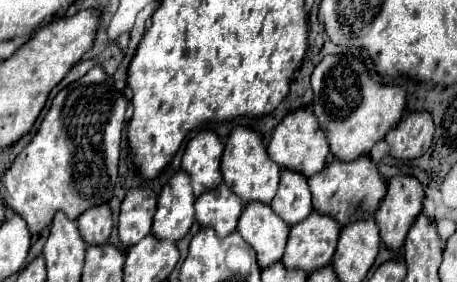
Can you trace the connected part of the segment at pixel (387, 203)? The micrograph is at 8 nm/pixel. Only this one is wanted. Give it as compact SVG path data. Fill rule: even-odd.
M398 174L388 180L386 196L380 200L380 206L374 212L374 220L380 228L382 242L390 250L402 246L410 224L422 210L422 200L424 190L418 178Z

